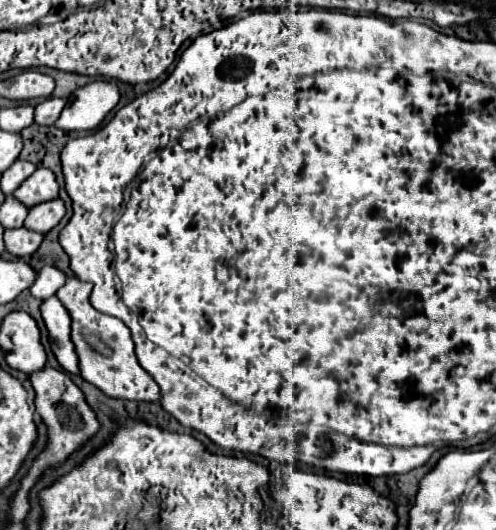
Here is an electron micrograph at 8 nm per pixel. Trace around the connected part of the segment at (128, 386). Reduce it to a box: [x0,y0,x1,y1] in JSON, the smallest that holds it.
[57,277,161,403]

